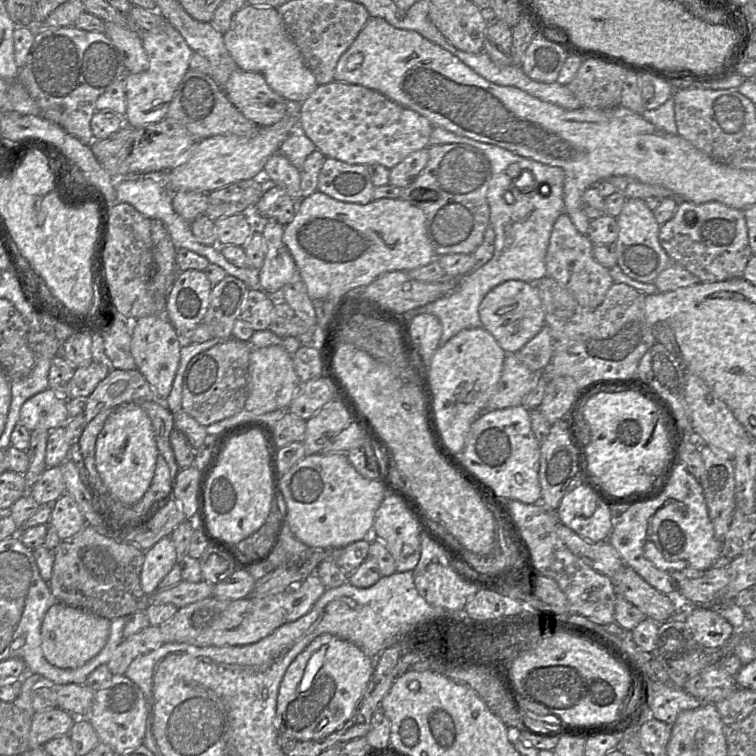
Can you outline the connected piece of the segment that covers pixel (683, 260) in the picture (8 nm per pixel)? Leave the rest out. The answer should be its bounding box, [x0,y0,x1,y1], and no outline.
[658,200,753,282]

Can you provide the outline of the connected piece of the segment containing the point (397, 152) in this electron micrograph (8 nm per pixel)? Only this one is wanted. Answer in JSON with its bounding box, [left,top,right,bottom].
[300,81,432,169]

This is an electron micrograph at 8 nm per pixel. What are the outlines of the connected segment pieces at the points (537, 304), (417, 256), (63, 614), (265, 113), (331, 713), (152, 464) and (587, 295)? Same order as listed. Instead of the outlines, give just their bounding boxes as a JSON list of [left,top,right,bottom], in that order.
[[478,280,545,354],[283,190,436,306],[41,601,110,669],[223,69,287,127],[279,634,373,741],[95,403,158,506],[545,213,614,310]]

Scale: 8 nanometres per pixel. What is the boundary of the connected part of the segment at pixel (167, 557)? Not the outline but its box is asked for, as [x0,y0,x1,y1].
[140,536,178,595]

